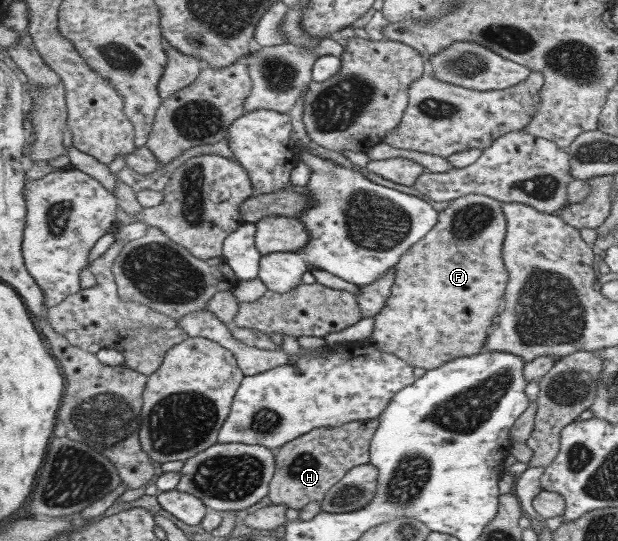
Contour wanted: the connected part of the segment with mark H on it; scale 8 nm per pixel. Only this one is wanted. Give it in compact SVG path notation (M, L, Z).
M374 418L349 421L337 428L316 428L305 436L283 445L276 452L277 468L269 485L268 497L271 503L300 510L308 503L322 501L350 468L367 463L373 433L378 424L379 421Z

